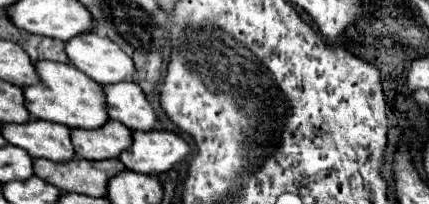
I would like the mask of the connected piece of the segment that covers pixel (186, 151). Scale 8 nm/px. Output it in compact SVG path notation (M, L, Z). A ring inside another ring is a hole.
M153 130L135 132L135 144L123 152L121 162L127 170L141 174L163 174L191 156L191 144L175 132Z

